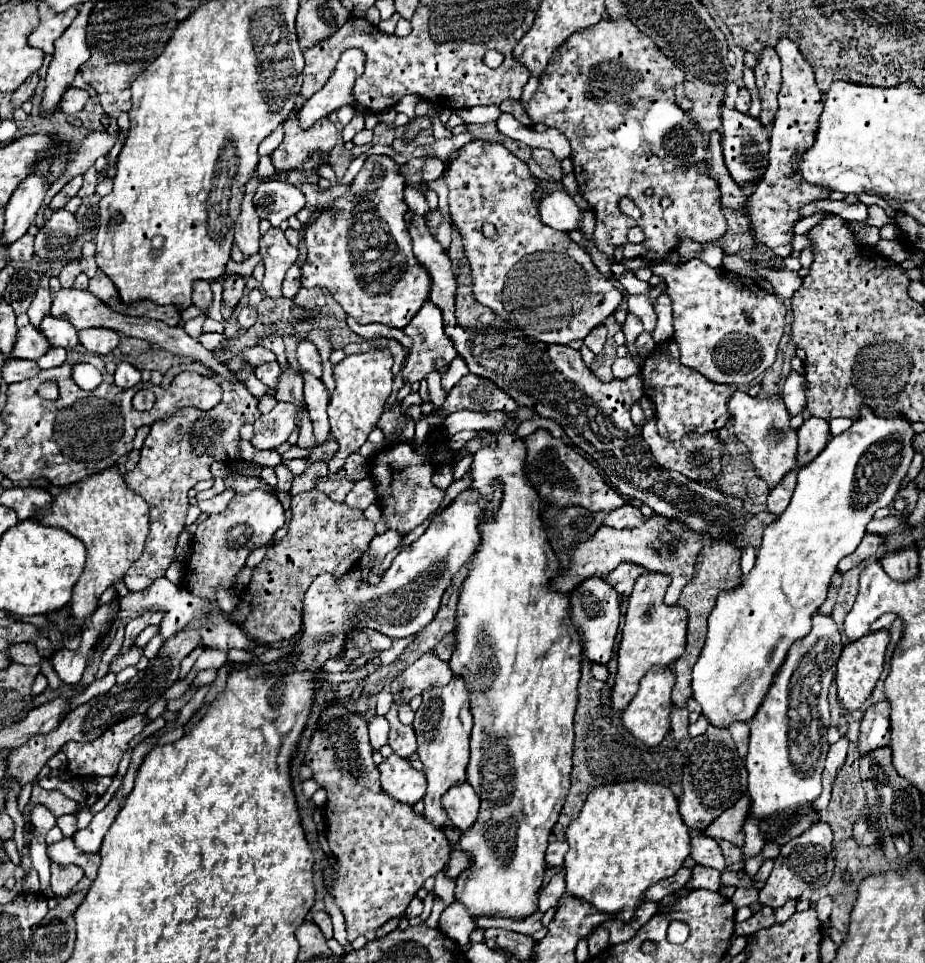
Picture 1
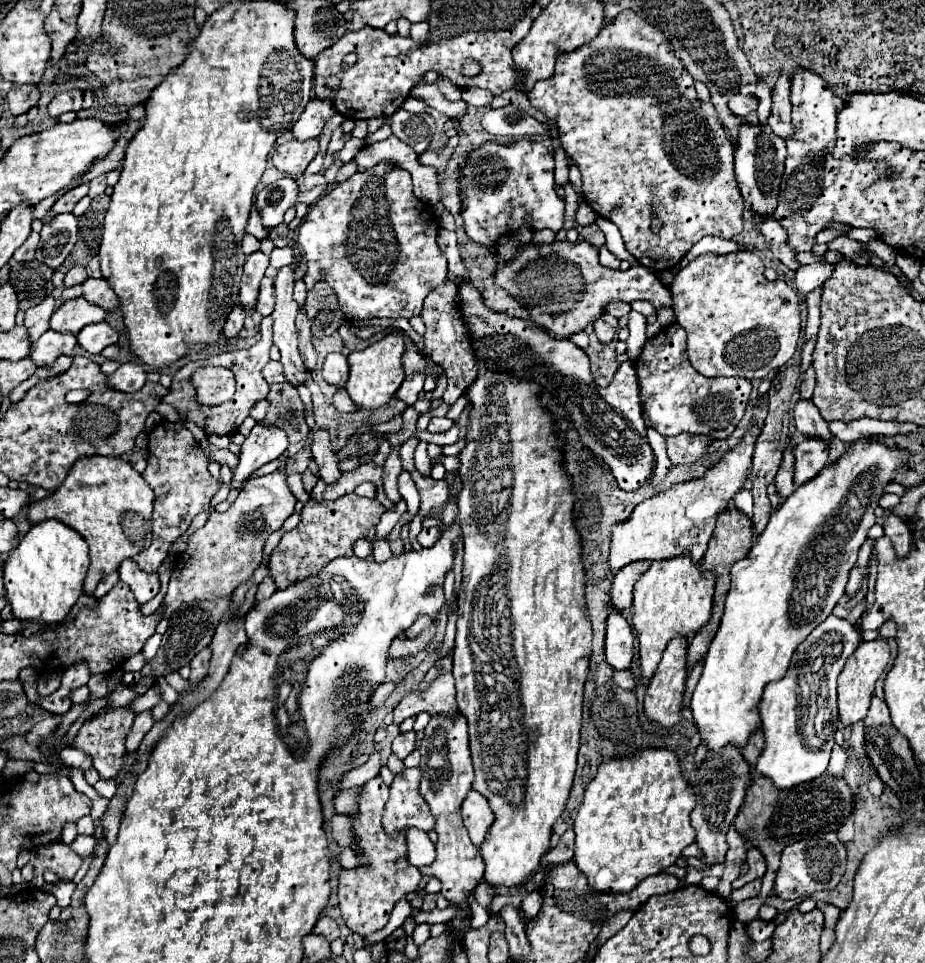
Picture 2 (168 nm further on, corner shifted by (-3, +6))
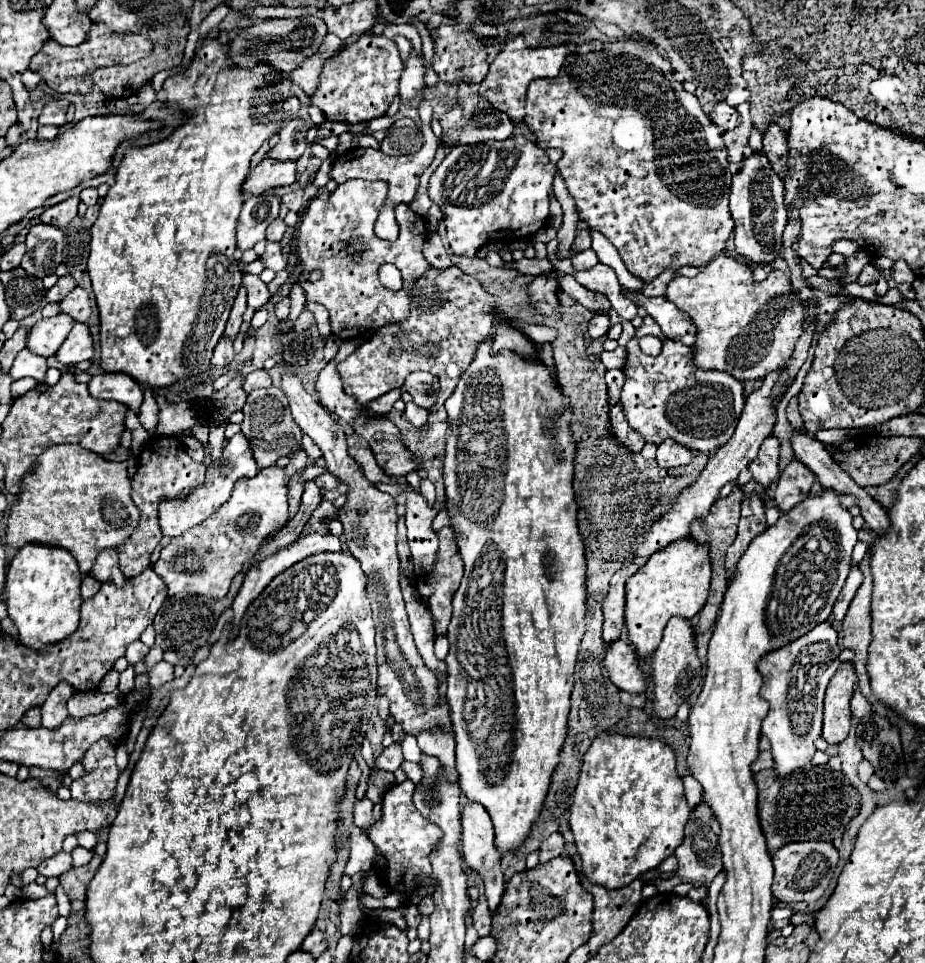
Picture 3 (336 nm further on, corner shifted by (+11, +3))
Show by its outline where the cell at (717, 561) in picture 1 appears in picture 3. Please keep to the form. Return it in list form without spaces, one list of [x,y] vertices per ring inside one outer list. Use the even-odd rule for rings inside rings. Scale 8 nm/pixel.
[[[734,486],[732,494],[726,496],[726,498],[718,498],[710,510],[710,514],[706,516],[706,520],[700,520],[700,522],[694,522],[692,524],[692,538],[698,542],[698,544],[706,544],[708,550],[710,550],[710,560],[712,560],[712,584],[710,584],[710,596],[708,596],[708,602],[704,604],[704,608],[700,610],[698,614],[698,620],[696,620],[696,626],[694,626],[694,634],[700,636],[704,634],[706,630],[710,630],[716,622],[716,616],[720,612],[720,602],[722,602],[722,596],[724,596],[724,590],[726,590],[726,584],[728,584],[728,578],[726,578],[726,568],[724,568],[724,558],[726,558],[726,548],[734,542],[736,538],[736,526],[738,526],[738,518],[740,518],[740,500],[742,500],[742,490],[738,486]]]

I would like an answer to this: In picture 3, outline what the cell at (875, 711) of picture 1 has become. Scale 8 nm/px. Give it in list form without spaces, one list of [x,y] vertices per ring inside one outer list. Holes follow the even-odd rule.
[[[856,688],[856,692],[854,692],[854,698],[852,698],[852,720],[854,722],[858,722],[860,718],[864,718],[866,714],[870,714],[872,712],[872,708],[870,708],[870,704],[866,702],[866,698],[858,692],[858,688]]]

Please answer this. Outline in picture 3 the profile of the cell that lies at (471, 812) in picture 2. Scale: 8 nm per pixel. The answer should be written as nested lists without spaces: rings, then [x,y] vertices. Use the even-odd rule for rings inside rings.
[[[466,804],[466,808],[460,814],[462,822],[462,854],[464,860],[468,860],[468,866],[476,872],[482,874],[484,884],[486,884],[486,898],[488,898],[488,908],[494,914],[502,902],[504,894],[504,880],[502,880],[502,868],[500,868],[500,854],[494,850],[494,830],[492,830],[492,820],[482,804]]]

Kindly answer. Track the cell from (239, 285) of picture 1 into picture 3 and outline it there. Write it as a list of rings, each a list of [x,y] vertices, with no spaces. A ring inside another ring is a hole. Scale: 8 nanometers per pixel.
[[[222,336],[218,346],[214,348],[214,354],[212,354],[212,366],[226,366],[234,360],[234,350],[232,350],[232,340]]]

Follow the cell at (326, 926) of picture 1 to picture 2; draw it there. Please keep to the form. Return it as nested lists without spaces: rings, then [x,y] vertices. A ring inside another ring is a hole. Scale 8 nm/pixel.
[[[322,915],[322,917],[318,919],[318,923],[316,923],[314,931],[316,931],[316,935],[326,937],[328,941],[334,941],[334,939],[338,939],[338,937],[340,937],[340,929],[338,929],[336,921],[334,921],[334,919],[330,919],[330,917],[326,917],[326,915]]]

